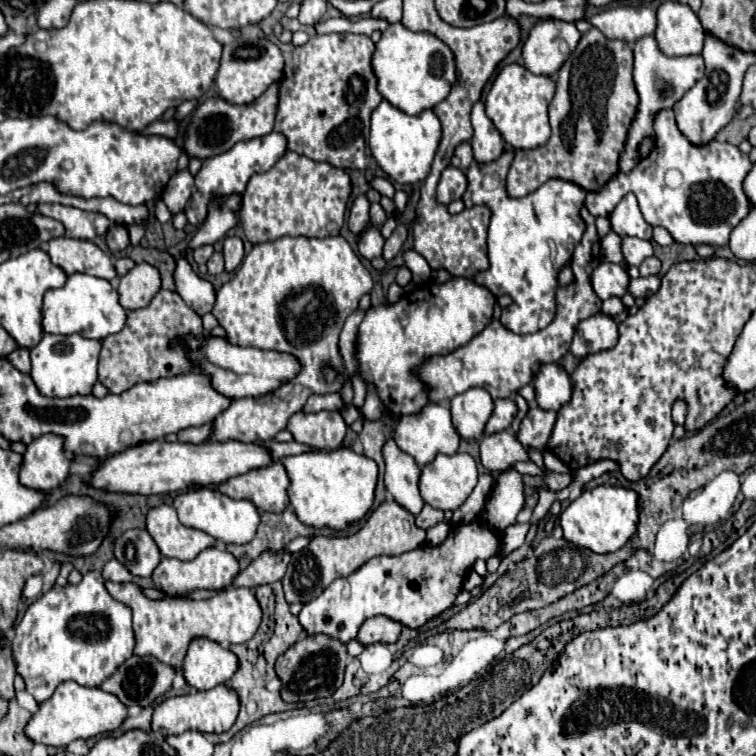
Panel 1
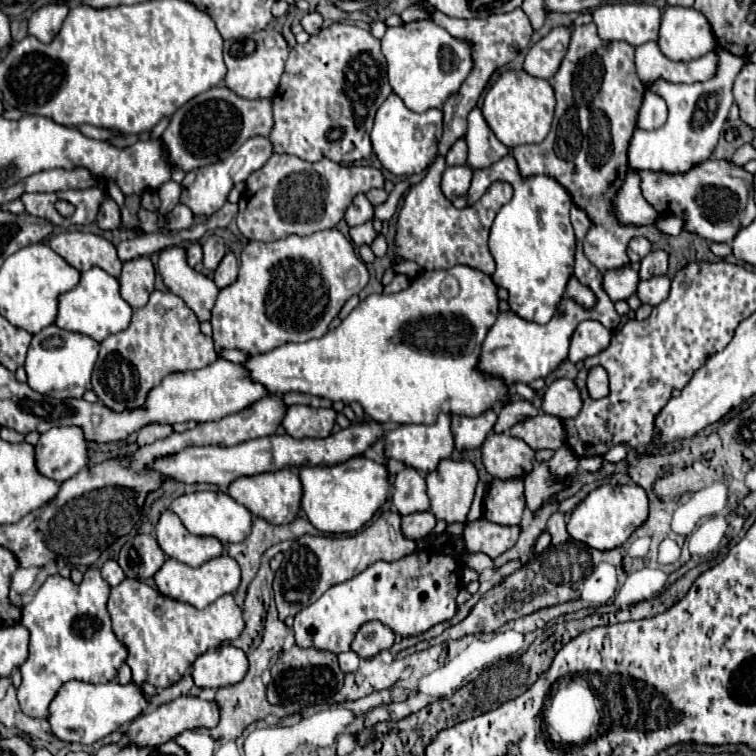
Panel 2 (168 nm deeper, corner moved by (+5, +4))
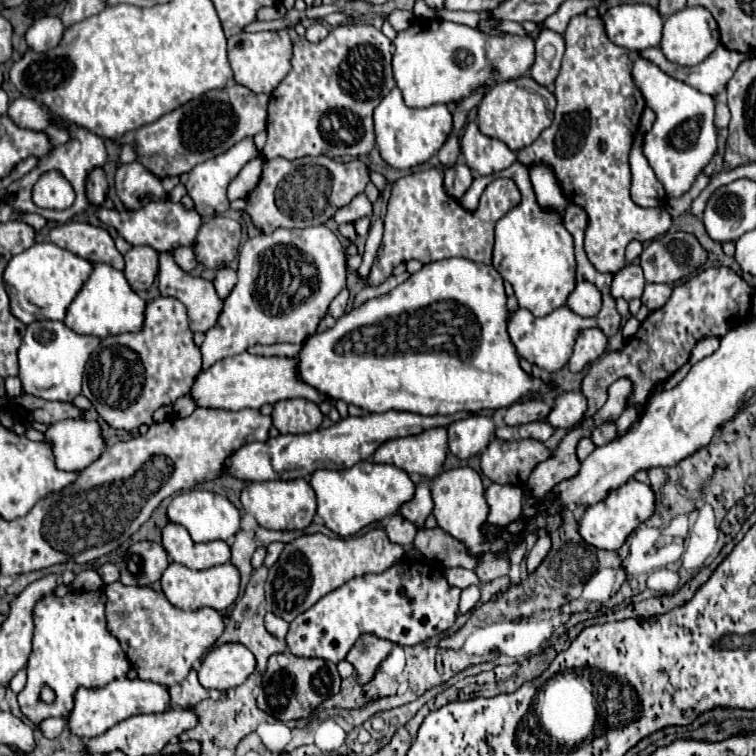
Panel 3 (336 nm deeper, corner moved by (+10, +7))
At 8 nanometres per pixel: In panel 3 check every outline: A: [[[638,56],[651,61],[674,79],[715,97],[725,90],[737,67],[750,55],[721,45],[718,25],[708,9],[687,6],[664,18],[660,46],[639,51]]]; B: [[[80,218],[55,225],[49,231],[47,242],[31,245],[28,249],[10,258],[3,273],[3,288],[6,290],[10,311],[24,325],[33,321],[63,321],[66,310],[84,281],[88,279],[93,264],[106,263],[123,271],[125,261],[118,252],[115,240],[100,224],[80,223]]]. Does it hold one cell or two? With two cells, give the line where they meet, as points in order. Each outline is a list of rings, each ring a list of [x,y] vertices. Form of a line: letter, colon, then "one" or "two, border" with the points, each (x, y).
A: two, border (720, 44), (694, 65), (678, 65), (672, 62), (663, 54), (659, 48), (660, 46)
B: two, border (48, 241), (71, 252), (93, 263)

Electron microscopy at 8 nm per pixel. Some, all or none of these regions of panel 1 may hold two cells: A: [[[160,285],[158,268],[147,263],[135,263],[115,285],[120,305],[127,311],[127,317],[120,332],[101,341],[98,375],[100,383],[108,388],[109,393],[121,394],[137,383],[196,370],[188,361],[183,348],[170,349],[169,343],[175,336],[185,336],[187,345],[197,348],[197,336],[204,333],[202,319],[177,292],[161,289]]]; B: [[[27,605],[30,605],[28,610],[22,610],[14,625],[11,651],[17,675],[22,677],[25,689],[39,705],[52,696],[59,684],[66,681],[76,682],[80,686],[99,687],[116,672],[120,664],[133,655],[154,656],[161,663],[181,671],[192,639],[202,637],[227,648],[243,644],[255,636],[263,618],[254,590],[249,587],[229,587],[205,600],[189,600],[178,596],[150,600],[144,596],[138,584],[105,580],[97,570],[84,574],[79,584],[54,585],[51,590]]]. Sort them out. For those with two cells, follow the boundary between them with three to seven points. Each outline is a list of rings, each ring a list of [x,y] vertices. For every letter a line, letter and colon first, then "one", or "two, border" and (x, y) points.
A: two, border (161, 289), (144, 307), (127, 311)
B: two, border (105, 580), (103, 586), (108, 593), (125, 603), (131, 612), (133, 654)

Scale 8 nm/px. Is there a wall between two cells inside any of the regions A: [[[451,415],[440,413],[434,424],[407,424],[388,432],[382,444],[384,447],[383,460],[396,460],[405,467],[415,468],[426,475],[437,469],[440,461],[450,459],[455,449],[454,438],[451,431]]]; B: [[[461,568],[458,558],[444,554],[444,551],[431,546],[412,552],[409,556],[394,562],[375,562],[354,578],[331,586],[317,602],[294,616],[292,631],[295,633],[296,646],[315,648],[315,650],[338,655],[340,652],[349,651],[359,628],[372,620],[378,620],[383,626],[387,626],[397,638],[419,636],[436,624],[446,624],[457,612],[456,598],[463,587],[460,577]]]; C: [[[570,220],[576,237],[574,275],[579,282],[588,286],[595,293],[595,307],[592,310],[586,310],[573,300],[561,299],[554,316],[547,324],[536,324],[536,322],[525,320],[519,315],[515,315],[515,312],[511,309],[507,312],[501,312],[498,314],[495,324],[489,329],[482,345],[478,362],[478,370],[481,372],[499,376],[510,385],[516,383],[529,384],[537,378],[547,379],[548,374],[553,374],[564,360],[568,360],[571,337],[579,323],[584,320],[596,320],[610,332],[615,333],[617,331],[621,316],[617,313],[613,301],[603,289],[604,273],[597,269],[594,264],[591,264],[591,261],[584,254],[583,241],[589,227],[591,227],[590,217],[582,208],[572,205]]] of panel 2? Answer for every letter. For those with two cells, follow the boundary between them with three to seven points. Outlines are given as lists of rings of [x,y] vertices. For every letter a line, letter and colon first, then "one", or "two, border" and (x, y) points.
A: one
B: one
C: one

